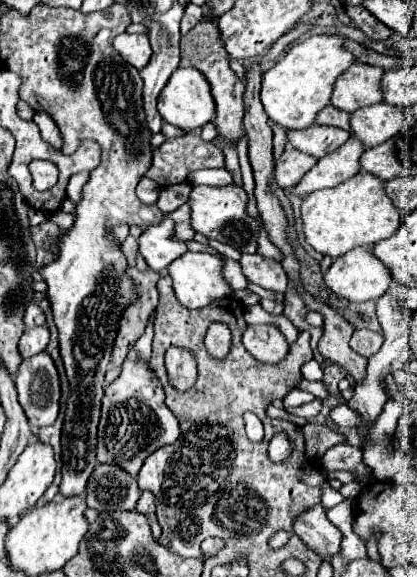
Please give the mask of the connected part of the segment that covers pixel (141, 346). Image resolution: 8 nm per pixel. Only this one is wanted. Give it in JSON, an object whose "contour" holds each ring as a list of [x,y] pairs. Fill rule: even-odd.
{"contour":[[[153,315],[149,317],[145,333],[135,343],[135,351],[137,351],[135,355],[139,355],[141,359],[149,359],[149,355],[151,355],[151,339],[153,339]]]}

